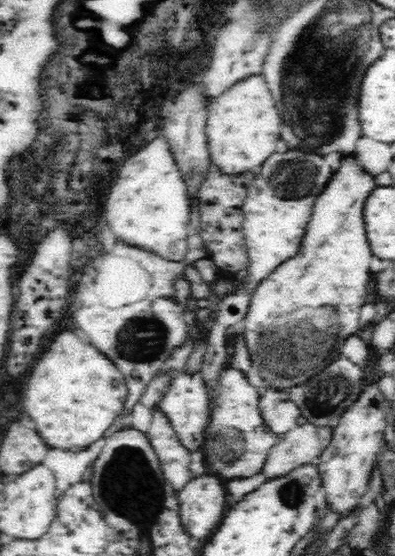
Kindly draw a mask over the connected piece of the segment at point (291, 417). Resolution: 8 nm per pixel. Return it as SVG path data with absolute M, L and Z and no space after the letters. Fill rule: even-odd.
M267 389L262 391L261 396L259 411L264 424L270 432L281 438L297 425L296 420L301 415L298 405L286 391Z

